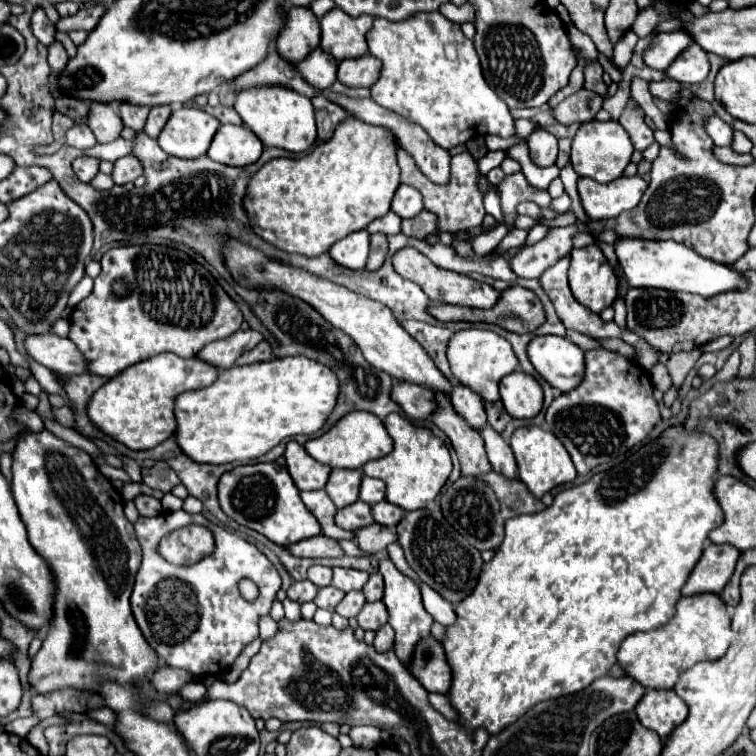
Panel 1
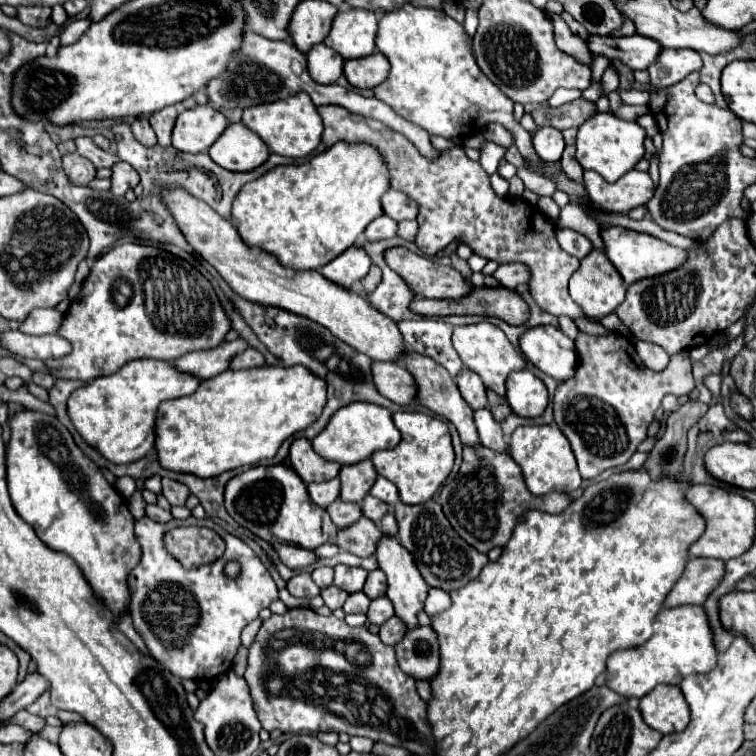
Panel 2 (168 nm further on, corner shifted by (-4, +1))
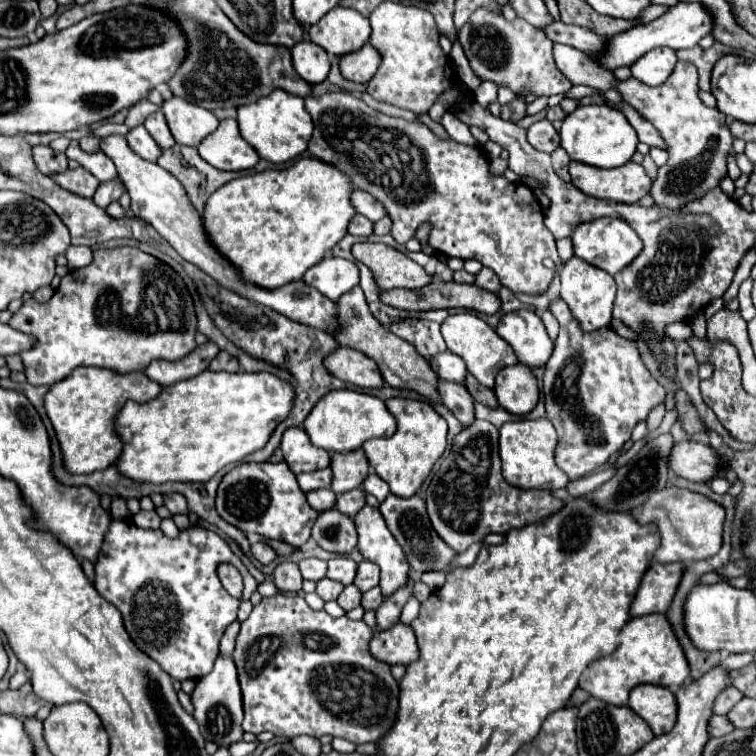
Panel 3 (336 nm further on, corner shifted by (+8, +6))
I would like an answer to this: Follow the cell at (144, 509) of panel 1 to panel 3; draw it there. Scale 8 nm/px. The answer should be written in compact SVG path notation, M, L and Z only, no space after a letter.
M140 510L132 520L134 520L134 524L136 524L136 526L140 526L140 528L158 528L162 518L160 518L154 510L150 510L150 512Z

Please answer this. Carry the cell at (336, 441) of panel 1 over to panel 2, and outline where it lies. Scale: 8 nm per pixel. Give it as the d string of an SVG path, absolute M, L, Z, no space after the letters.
M350 403L348 407L340 407L336 415L328 421L328 427L320 431L312 439L312 445L318 455L328 461L338 461L342 465L352 465L372 457L378 449L392 449L400 443L400 431L392 421L392 413L374 403Z

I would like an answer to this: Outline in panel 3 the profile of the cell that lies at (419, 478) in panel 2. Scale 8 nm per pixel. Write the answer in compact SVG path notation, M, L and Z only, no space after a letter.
M390 398L386 400L386 408L396 418L396 432L390 438L368 440L362 444L366 458L372 470L384 478L390 486L390 492L396 496L414 496L422 482L428 478L432 466L446 450L446 420L422 400L410 398Z

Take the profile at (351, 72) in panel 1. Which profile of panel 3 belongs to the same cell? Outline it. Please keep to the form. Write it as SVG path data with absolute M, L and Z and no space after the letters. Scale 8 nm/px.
M366 44L364 48L352 54L340 56L340 62L338 62L342 76L358 84L366 84L378 70L378 64L380 64L380 54L370 44Z

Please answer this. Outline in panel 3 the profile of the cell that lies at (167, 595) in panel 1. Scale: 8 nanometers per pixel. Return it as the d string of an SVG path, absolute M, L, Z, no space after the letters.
M112 520L94 566L94 588L120 610L126 632L144 654L156 660L172 678L194 680L212 670L220 638L236 620L242 602L232 598L220 584L216 574L220 562L232 562L240 570L244 578L242 600L250 600L258 590L258 582L216 532L190 526L180 530L176 538L168 538L160 528L150 530L128 520Z

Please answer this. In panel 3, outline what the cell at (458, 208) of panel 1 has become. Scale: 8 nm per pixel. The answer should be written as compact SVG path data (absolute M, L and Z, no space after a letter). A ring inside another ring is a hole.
M328 92L324 96L308 96L306 110L314 120L314 134L308 142L308 152L314 158L334 164L344 170L352 178L352 184L364 192L370 192L376 200L384 204L388 216L392 218L392 236L398 244L406 244L416 236L420 224L430 222L432 232L428 236L428 244L456 258L476 258L482 266L492 268L502 286L512 292L540 296L552 284L556 272L562 268L562 260L556 252L554 238L550 230L544 226L542 206L538 204L534 192L522 182L506 182L504 176L494 178L488 172L490 160L486 158L482 148L470 148L458 144L454 140L440 140L432 134L432 130L422 122L406 122L402 118L390 118L366 106L360 98L354 98L346 92ZM544 258L552 258L558 270L546 268Z

